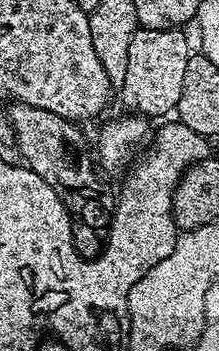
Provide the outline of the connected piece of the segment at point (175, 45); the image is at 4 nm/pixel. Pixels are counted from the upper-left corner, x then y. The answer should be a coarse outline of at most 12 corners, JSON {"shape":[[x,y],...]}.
{"shape":[[178,28],[136,29],[118,89],[129,113],[168,118],[190,55]]}

